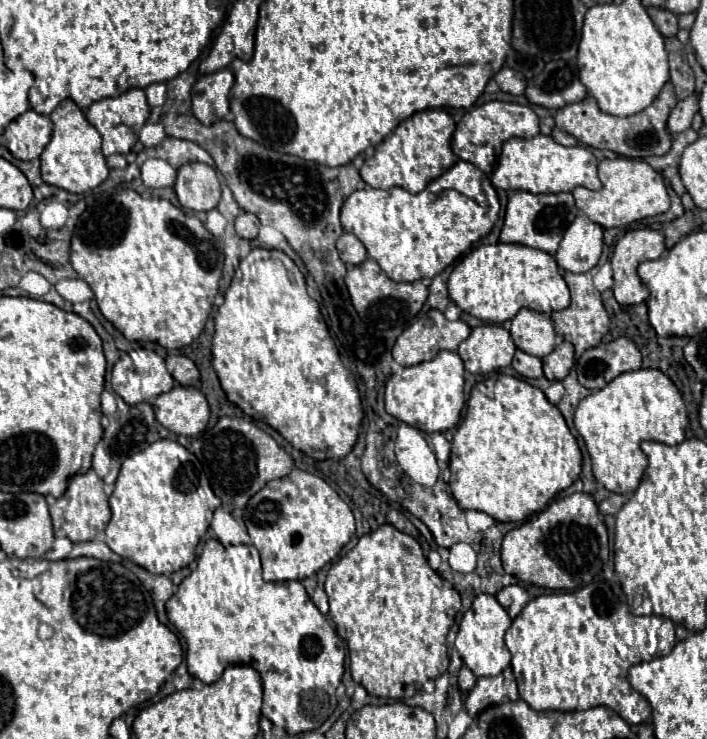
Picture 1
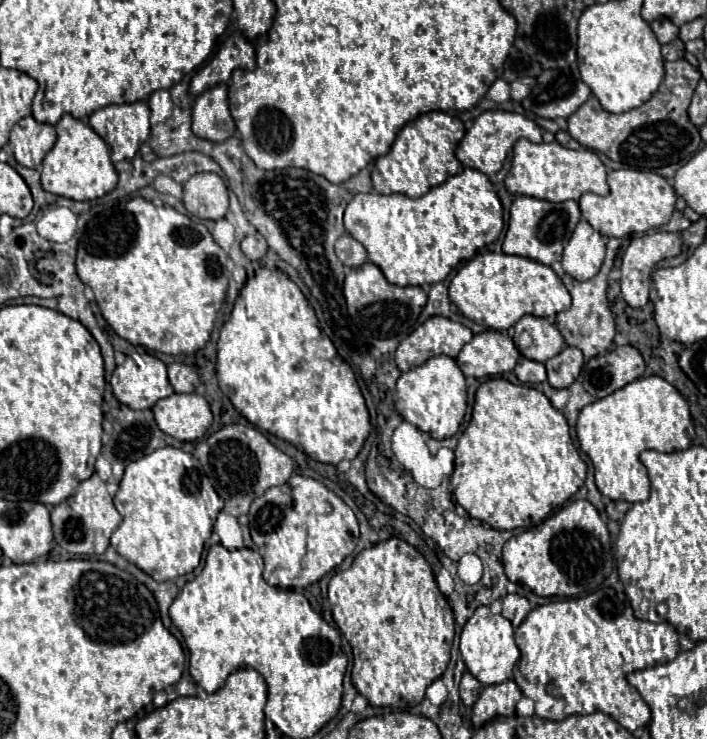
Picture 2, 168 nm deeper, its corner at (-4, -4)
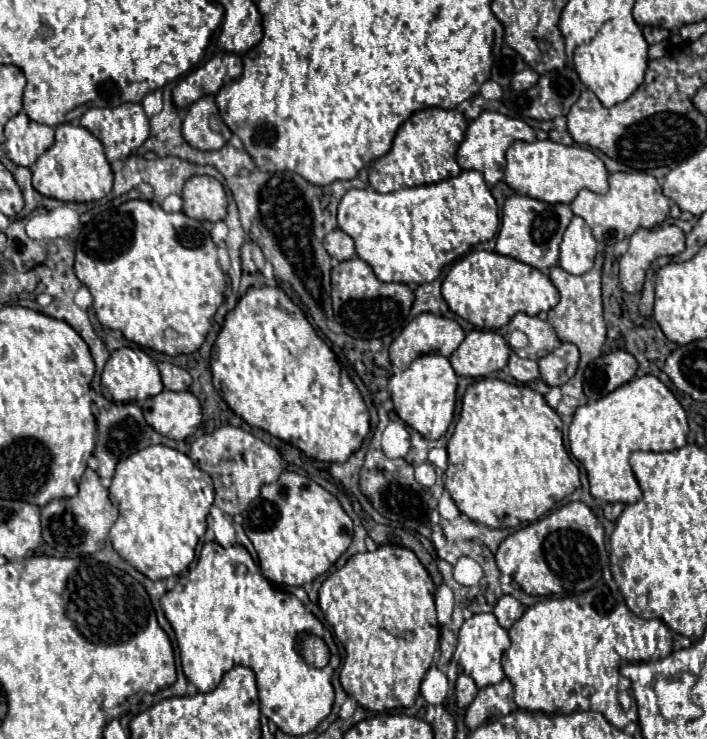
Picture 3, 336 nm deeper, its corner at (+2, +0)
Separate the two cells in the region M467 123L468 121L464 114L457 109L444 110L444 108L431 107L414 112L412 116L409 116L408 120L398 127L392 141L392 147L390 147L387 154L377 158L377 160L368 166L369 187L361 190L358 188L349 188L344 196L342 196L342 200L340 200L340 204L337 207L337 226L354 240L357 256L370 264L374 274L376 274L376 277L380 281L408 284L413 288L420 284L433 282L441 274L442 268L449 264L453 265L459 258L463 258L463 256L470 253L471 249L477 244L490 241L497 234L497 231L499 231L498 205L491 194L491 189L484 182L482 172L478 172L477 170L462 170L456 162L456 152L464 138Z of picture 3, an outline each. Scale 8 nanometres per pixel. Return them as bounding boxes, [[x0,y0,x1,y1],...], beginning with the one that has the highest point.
[[368,107,467,193],[337,170,500,288]]

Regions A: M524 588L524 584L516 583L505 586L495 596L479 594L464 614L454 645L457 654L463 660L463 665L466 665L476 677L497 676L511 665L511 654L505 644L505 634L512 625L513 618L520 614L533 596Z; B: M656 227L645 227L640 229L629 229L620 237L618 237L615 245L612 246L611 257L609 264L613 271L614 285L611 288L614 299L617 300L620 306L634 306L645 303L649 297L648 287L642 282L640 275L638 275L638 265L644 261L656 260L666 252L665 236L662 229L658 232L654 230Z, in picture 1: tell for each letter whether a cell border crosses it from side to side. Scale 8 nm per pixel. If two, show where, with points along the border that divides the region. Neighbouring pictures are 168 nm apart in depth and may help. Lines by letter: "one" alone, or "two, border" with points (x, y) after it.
A: two, border (495, 595), (495, 599), (512, 619)
B: one

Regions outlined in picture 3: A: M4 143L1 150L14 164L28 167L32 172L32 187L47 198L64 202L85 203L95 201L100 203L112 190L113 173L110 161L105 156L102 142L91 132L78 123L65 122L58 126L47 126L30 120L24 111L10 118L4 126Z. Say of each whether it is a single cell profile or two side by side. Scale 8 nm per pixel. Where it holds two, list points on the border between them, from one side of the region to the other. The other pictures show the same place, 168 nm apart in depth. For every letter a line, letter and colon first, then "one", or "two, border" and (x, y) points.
A: two, border (55, 127), (51, 146), (35, 160), (31, 168)

